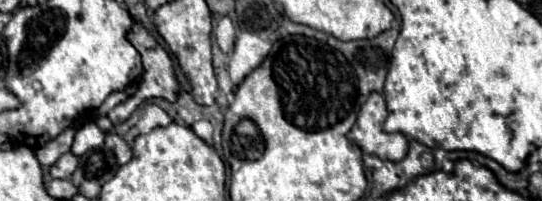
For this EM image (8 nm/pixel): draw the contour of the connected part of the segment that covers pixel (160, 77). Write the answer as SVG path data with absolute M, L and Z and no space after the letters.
M135 21L135 23L133 23L133 29L127 33L127 39L131 41L131 45L135 45L135 49L137 49L139 55L141 55L143 73L141 73L141 77L137 79L137 83L139 83L137 89L135 89L123 103L115 105L115 107L109 111L109 119L111 119L113 123L127 121L127 119L133 115L133 111L135 111L143 101L147 101L147 99L159 97L159 99L165 99L165 101L169 101L169 103L175 103L175 101L177 101L177 95L181 93L179 81L177 81L175 71L173 71L173 63L171 63L169 55L167 55L167 51L165 51L165 49L155 41L155 37L149 33L149 29L145 29L139 21Z

